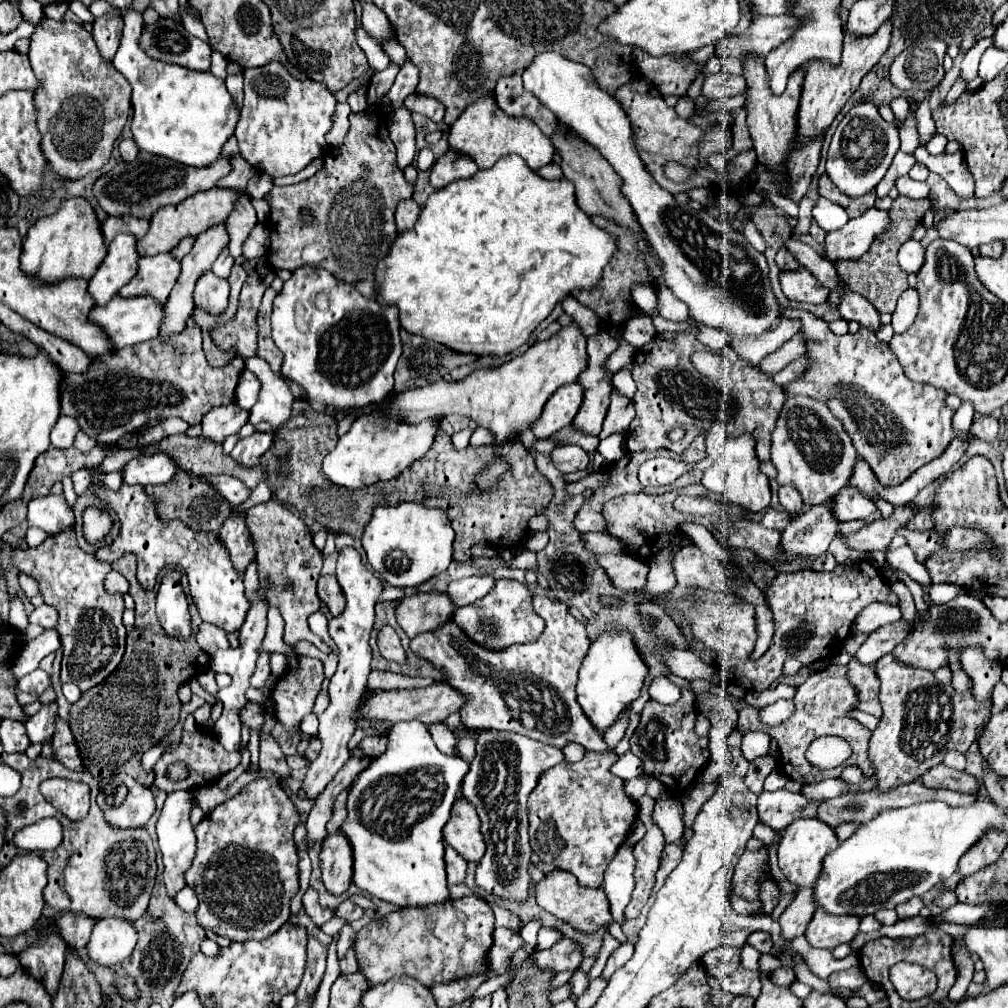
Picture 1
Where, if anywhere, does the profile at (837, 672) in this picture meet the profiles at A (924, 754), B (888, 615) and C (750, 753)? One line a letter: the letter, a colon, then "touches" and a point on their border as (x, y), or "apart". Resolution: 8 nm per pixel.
A: touches (869, 756)
B: apart
C: touches (759, 731)

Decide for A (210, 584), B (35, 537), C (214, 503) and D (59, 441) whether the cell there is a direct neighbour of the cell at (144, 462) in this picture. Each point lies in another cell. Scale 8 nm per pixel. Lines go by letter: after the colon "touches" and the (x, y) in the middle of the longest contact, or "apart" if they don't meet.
A: touches (132, 484)
B: apart
C: touches (162, 483)
D: apart

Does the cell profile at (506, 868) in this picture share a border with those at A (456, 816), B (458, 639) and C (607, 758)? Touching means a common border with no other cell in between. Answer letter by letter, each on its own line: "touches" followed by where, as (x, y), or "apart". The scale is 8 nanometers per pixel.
A: touches (479, 825)
B: touches (524, 735)
C: touches (529, 796)

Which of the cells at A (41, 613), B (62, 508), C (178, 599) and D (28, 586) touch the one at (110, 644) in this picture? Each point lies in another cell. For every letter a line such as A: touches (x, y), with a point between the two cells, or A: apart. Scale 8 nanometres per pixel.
A: touches (54, 610)
B: touches (56, 533)
C: apart
D: touches (33, 579)

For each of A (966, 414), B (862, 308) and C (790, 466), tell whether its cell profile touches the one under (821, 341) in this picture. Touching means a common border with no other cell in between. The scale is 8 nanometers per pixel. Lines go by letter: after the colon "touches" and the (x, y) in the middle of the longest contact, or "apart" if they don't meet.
A: touches (957, 428)
B: touches (869, 329)
C: touches (833, 415)

